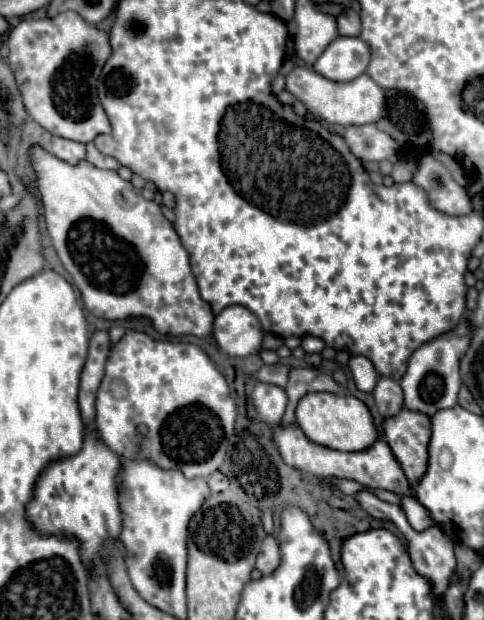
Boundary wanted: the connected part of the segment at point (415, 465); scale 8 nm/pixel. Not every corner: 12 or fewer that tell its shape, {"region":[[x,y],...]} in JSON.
{"region":[[401,409],[383,435],[405,477],[427,467],[429,417]]}

